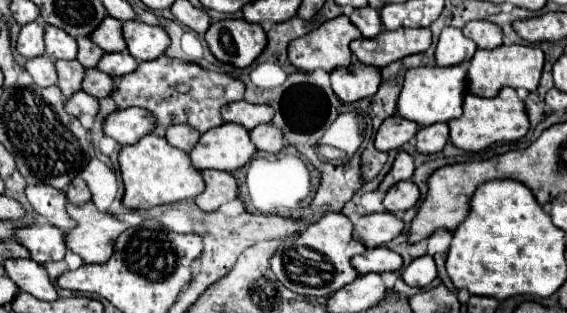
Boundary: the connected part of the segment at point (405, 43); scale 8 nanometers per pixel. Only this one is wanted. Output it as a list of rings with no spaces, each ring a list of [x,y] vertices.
[[[398,28],[394,32],[384,30],[374,38],[358,38],[350,44],[350,50],[362,64],[384,68],[398,58],[426,52],[430,44],[430,28]]]

